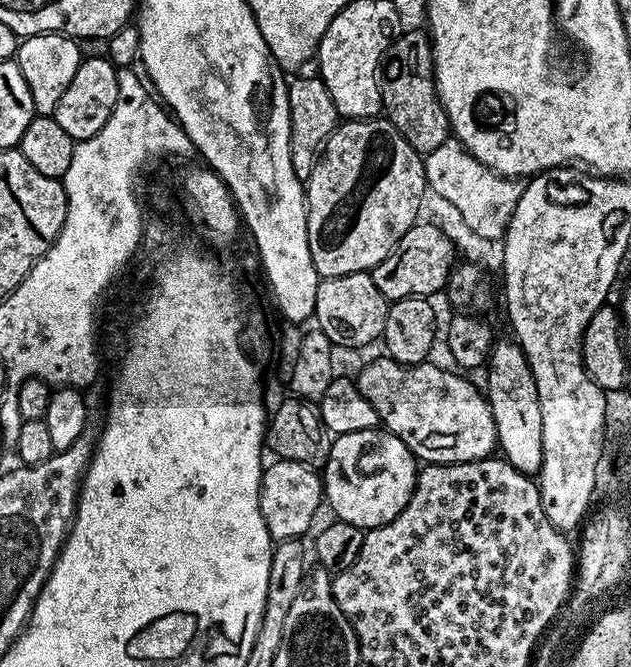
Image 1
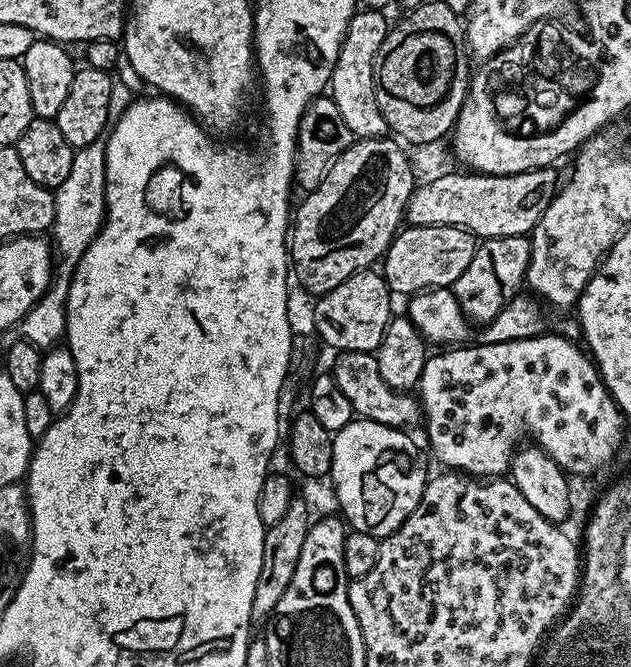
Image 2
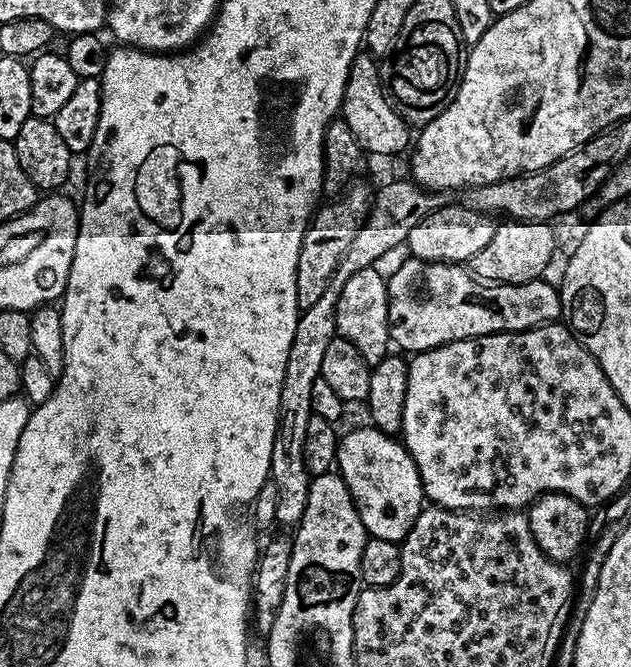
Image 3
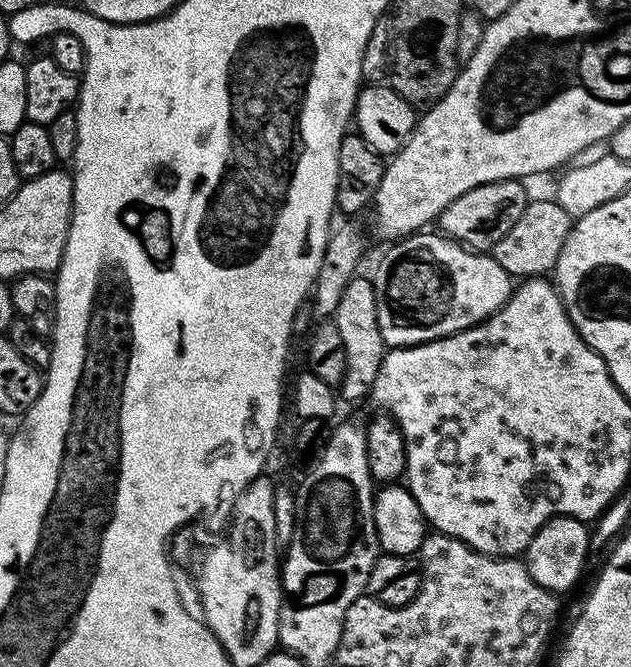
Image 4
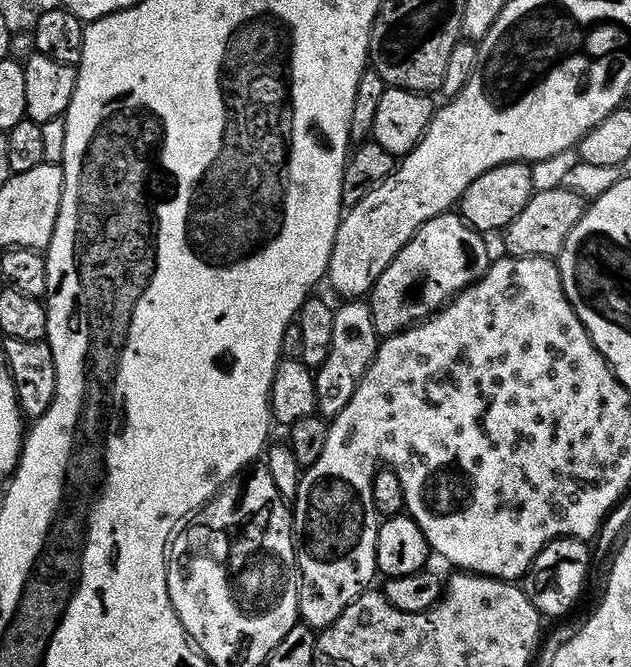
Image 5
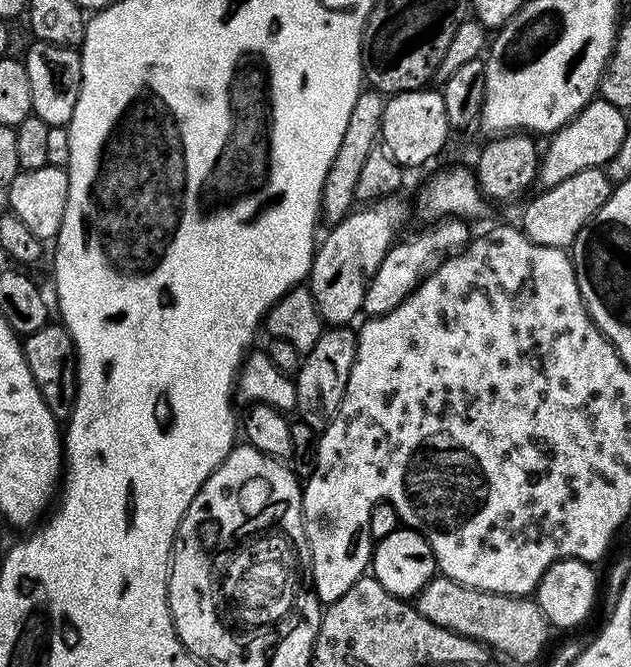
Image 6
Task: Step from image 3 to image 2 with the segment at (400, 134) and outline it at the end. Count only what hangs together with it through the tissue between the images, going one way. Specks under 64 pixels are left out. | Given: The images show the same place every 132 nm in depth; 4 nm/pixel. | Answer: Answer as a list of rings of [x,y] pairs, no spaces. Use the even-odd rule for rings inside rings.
[[[357,10],[352,15],[330,81],[332,101],[342,113],[346,126],[350,126],[353,137],[362,140],[384,136],[389,131],[389,126],[382,118],[382,110],[376,101],[376,83],[374,82],[376,52],[388,37],[390,27],[390,20],[387,20],[384,15],[385,13],[380,10]]]

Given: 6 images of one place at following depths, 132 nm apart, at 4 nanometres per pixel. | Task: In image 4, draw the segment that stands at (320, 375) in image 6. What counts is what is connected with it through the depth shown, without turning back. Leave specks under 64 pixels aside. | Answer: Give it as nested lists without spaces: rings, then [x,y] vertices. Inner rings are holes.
[[[367,275],[353,276],[346,290],[342,290],[342,298],[338,298],[334,323],[338,334],[342,334],[342,342],[346,346],[346,374],[338,386],[339,399],[367,401],[372,395],[374,378],[378,378],[378,366],[382,366],[382,358],[386,351],[382,330],[378,330],[376,291]]]

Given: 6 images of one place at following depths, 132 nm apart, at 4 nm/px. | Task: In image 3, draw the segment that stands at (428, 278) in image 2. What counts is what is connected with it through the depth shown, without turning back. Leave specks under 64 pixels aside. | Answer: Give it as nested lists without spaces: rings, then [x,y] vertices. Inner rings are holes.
[[[467,203],[448,204],[438,206],[430,213],[424,216],[422,222],[418,222],[418,226],[414,226],[414,230],[410,230],[406,241],[407,255],[414,260],[425,260],[426,262],[438,262],[439,264],[464,264],[470,262],[474,258],[474,254],[478,254],[478,250],[483,250],[490,238],[494,238],[498,220],[495,215],[482,212],[479,208],[469,208]]]

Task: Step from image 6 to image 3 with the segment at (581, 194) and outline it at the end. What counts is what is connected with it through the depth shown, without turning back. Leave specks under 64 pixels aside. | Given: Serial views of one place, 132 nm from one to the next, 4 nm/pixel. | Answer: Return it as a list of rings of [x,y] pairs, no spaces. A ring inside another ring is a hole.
[[[508,218],[497,223],[494,238],[470,261],[472,275],[489,284],[525,284],[541,279],[556,256],[556,232],[552,227],[542,220]]]

